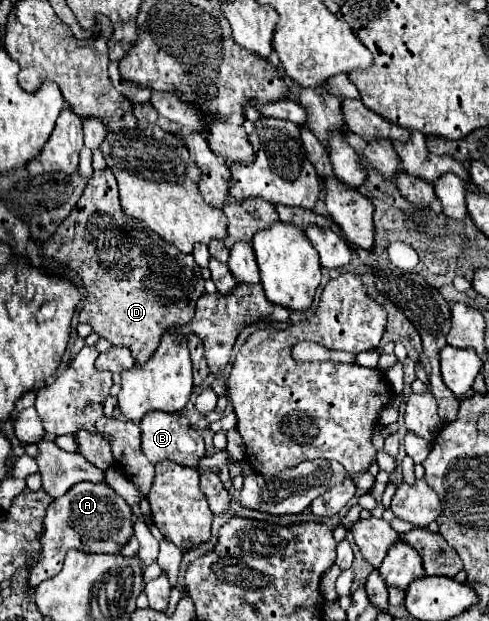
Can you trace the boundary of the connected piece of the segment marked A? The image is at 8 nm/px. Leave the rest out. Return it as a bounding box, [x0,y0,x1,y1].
[30,485,132,587]

